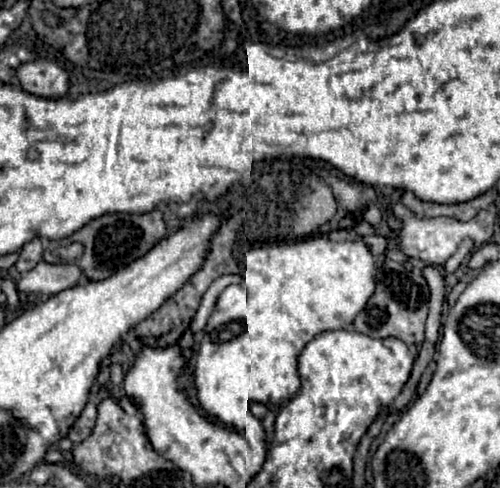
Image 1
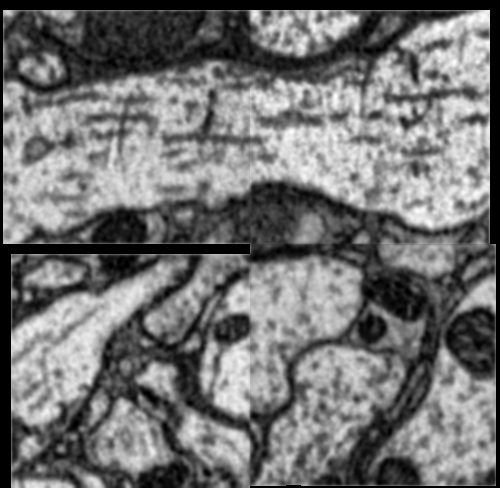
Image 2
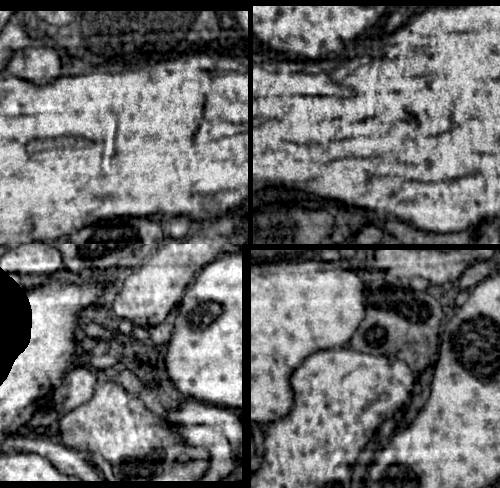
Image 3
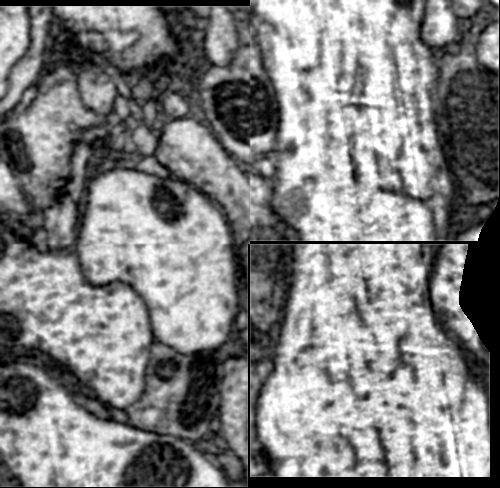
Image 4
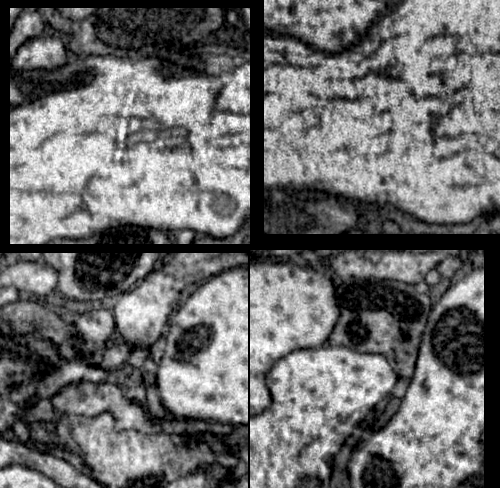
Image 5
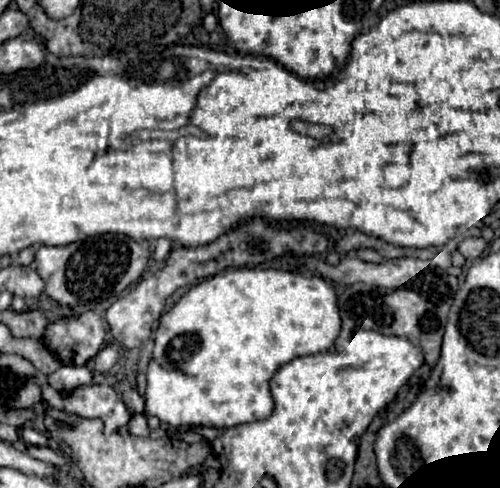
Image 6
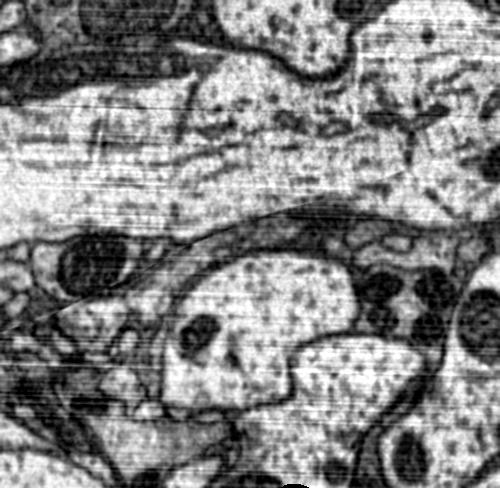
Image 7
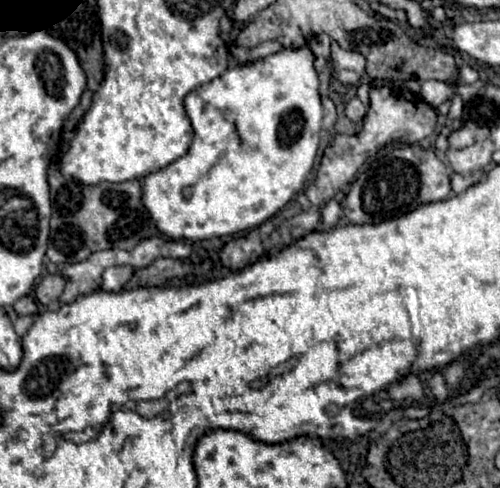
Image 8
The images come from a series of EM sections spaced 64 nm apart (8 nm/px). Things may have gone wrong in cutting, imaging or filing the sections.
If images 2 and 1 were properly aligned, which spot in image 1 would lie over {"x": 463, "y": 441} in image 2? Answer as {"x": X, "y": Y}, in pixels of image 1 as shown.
{"x": 467, "y": 428}

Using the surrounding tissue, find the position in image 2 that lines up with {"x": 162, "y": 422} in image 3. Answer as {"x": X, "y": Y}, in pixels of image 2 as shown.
{"x": 182, "y": 440}

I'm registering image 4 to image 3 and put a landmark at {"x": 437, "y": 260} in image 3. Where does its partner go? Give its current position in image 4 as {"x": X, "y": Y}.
{"x": 240, "y": 430}

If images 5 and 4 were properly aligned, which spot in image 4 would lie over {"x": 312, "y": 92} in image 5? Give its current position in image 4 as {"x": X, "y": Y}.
{"x": 382, "y": 278}

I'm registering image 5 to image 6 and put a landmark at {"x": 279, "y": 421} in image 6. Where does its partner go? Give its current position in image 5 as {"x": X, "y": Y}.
{"x": 272, "y": 414}

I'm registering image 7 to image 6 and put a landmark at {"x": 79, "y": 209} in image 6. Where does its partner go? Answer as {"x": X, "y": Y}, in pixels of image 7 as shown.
{"x": 76, "y": 204}

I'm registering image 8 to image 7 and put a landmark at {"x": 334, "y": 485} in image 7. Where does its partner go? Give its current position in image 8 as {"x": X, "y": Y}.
{"x": 115, "y": 24}

